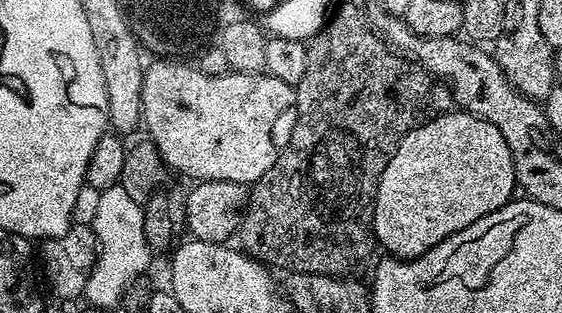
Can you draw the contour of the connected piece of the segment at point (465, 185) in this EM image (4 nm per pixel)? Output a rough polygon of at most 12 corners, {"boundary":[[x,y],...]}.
{"boundary":[[462,109],[401,140],[375,242],[416,259],[516,191],[495,126]]}

